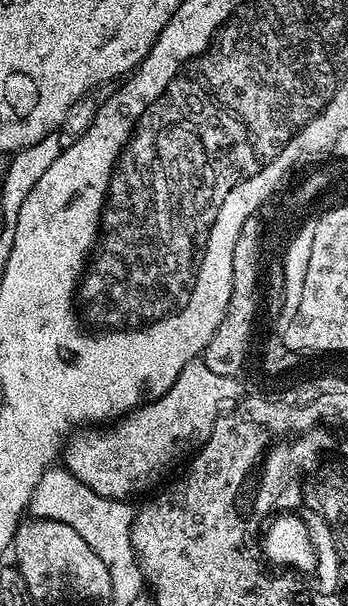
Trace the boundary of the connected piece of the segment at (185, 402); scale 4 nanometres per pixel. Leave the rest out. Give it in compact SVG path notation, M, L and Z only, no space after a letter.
M197 359L186 363L186 367L182 367L182 371L178 375L178 379L174 379L174 383L170 387L170 391L166 391L166 395L162 395L157 401L149 401L146 405L141 405L138 409L133 409L130 413L125 413L123 417L119 418L115 423L109 424L101 433L88 433L92 431L76 431L71 434L72 437L68 441L68 446L65 447L64 453L62 449L62 461L66 468L79 479L82 483L86 483L86 487L90 487L90 491L94 491L103 497L109 497L115 501L128 501L132 499L135 493L140 493L143 489L148 489L151 485L156 485L180 460L191 458L203 445L210 439L210 435L214 431L214 423L225 412L226 407L239 401L241 388L238 385L238 379L232 378L230 375L216 375L206 367L206 363L202 359Z

